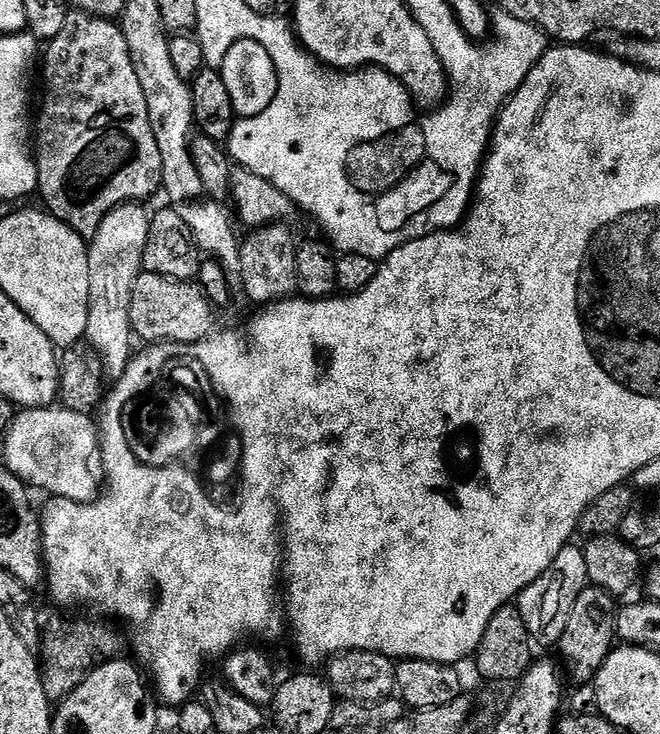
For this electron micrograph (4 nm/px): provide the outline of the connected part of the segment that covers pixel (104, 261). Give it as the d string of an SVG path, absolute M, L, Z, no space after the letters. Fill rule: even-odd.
M138 202L131 204L120 204L110 212L99 224L99 228L88 244L90 260L90 300L89 300L89 322L86 325L85 337L87 343L92 343L91 351L98 357L103 371L119 378L126 370L128 361L134 355L132 340L134 333L131 326L130 304L131 295L134 293L134 284L138 281L144 266L144 251L146 250L146 238L149 234L149 222L151 217L145 205Z

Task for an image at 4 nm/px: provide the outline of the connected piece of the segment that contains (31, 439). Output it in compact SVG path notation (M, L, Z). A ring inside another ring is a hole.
M67 406L20 408L12 417L12 424L2 439L3 463L18 479L33 489L41 488L42 491L48 492L47 494L70 498L79 504L95 500L100 495L104 484L104 459L100 453L98 424L90 417L88 412L76 412Z

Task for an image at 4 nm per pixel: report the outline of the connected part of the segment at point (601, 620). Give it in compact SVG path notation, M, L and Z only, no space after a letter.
M590 584L587 587L576 595L558 651L565 660L563 663L571 679L573 677L578 682L591 683L596 677L597 670L603 666L606 657L614 647L618 604L615 597L596 585Z

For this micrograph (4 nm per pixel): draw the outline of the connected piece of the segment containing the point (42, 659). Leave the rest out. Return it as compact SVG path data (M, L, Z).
M88 616L47 617L38 649L38 667L49 702L66 699L100 664L119 657L124 652L124 640L126 644L126 636L104 620L91 620Z

